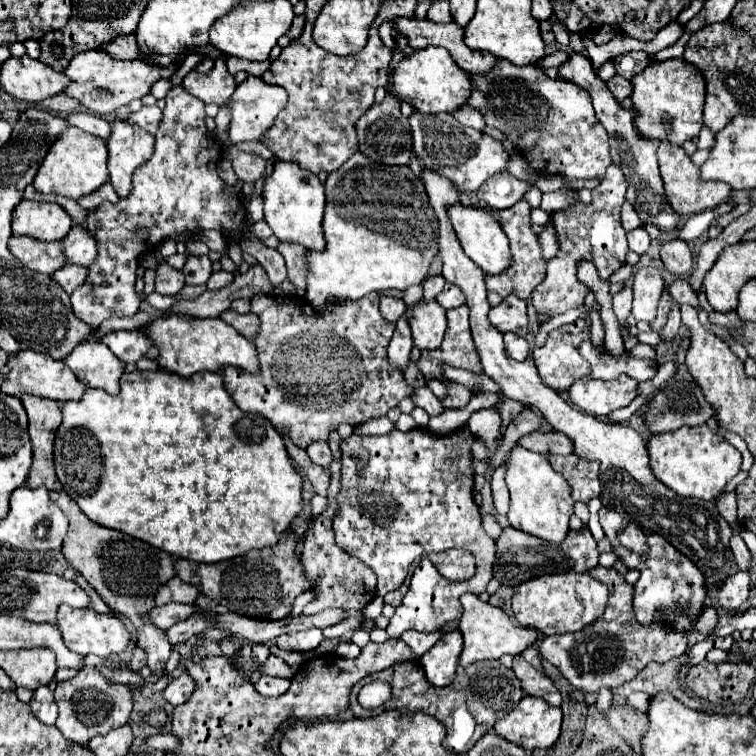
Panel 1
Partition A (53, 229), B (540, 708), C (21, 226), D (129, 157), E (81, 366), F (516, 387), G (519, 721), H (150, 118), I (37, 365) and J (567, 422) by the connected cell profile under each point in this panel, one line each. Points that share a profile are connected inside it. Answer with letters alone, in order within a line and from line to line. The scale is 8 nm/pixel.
A C
B G
D
E
F J
H
I

